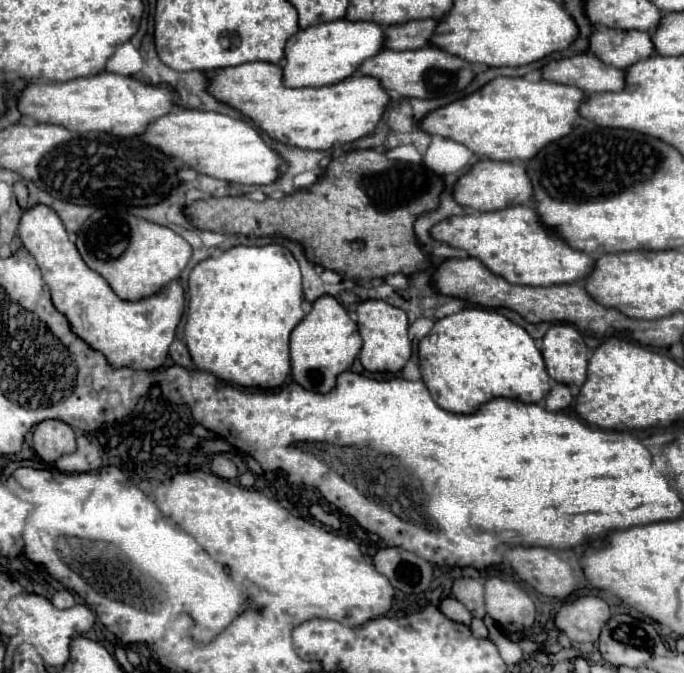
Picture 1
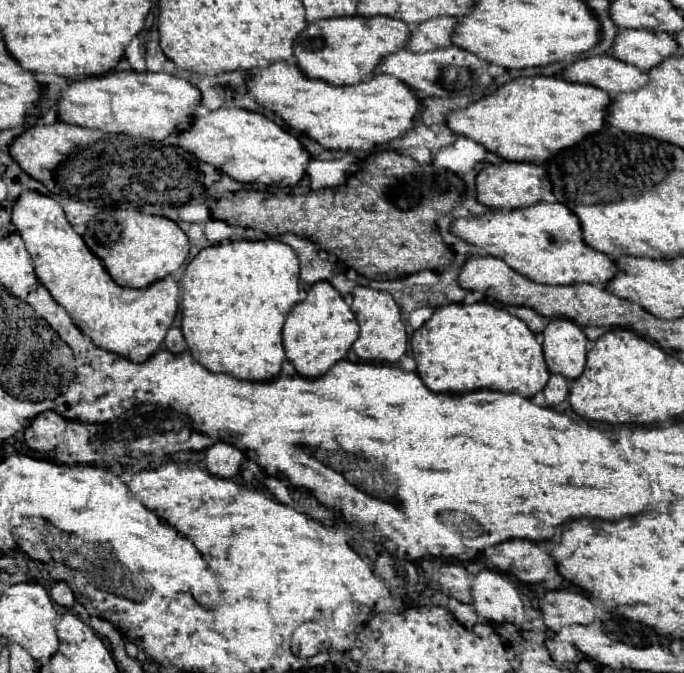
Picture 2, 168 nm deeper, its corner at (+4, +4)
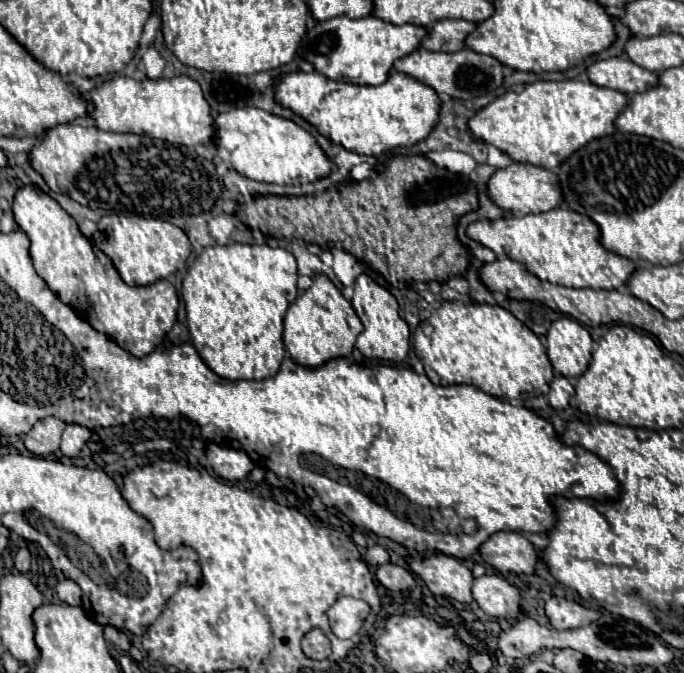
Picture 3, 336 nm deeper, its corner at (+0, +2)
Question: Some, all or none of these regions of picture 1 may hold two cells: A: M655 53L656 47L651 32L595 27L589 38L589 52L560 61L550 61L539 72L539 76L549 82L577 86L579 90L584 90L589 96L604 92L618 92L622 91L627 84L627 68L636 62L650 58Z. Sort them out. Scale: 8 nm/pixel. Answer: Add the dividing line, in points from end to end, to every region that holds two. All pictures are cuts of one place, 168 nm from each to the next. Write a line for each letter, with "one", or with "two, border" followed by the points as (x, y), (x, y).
A: two, border (589, 52), (594, 53), (606, 64), (626, 70)

